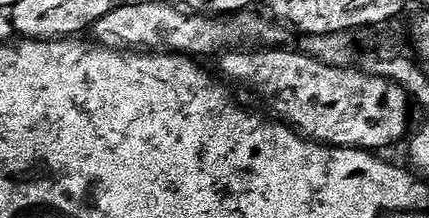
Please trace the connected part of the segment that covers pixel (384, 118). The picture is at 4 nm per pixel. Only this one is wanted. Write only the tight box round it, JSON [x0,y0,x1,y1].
[217,48,412,152]

